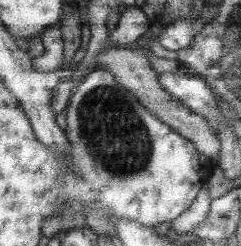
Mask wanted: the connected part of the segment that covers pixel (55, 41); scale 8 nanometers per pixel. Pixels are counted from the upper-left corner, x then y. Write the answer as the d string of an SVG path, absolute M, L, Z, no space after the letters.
M59 25L48 28L41 36L46 47L46 52L45 55L41 55L41 57L37 57L37 59L34 60L35 67L48 75L51 72L64 69L66 67L65 34L63 34Z

